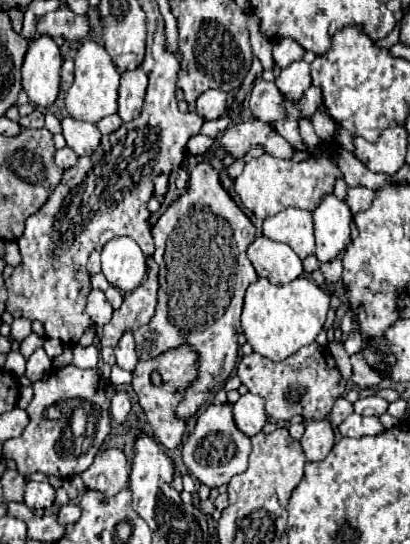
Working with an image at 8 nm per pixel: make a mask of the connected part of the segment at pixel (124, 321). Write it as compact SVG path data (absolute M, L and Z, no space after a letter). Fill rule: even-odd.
M147 257L147 279L129 295L125 295L121 309L113 311L111 321L103 327L103 335L101 335L103 347L115 347L125 329L137 331L153 317L157 305L157 287L159 287L157 271L159 267L153 261L153 257Z

